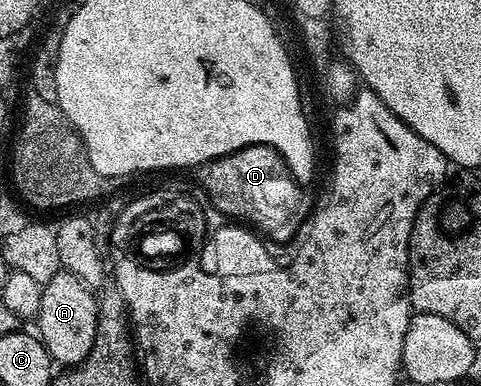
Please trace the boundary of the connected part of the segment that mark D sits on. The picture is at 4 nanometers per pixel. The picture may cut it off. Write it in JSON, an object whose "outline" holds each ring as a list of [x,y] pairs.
{"outline":[[[251,144],[248,148],[239,148],[229,156],[219,156],[217,160],[207,160],[195,169],[198,188],[204,192],[207,203],[212,203],[229,221],[243,222],[251,226],[261,237],[269,241],[277,240],[284,244],[295,241],[300,225],[308,219],[312,208],[312,196],[301,181],[293,178],[284,159],[270,144]]]}

